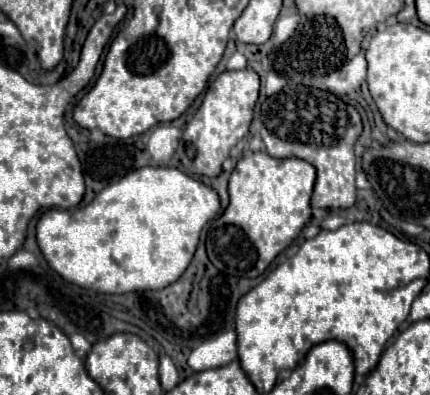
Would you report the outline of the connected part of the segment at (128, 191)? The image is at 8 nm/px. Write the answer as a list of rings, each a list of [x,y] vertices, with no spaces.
[[[146,166],[106,186],[76,216],[52,208],[36,224],[36,238],[48,264],[68,282],[102,294],[160,290],[188,268],[204,224],[220,212],[216,190],[178,168]]]

